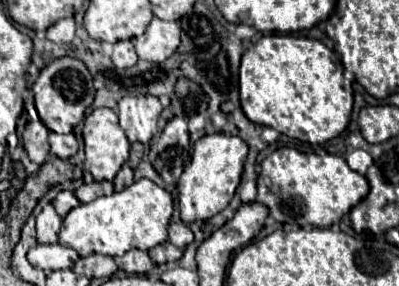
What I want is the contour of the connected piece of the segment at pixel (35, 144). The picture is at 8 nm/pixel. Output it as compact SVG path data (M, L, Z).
M30 118L26 124L26 130L22 134L24 148L34 164L44 164L50 154L50 144L48 144L48 128L42 124L40 118Z

